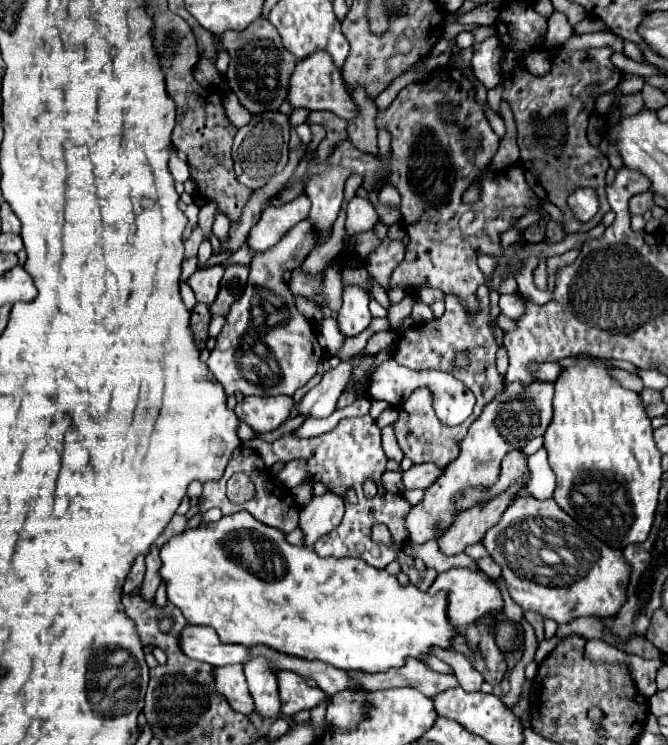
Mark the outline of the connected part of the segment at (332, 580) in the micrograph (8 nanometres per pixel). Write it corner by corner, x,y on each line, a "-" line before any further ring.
240,511
218,523
184,531
160,549
162,579
168,581
168,601
174,603
190,625
210,625
222,643
244,647
264,645
300,659
316,659
344,671
378,673
402,667
408,657
424,661
434,647
452,649
452,639
464,635
454,629
446,613
444,591
430,595
414,585
400,585
394,575
374,569
364,559
322,559
310,547
286,543
284,533

